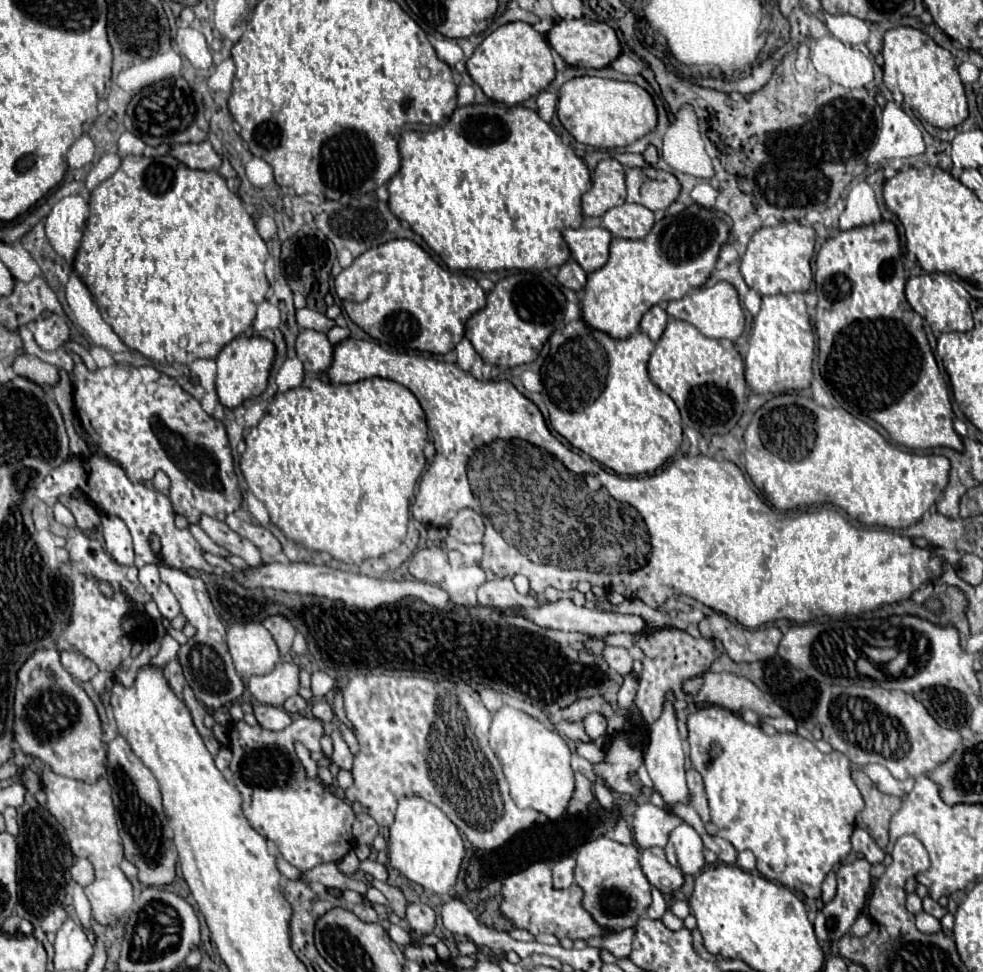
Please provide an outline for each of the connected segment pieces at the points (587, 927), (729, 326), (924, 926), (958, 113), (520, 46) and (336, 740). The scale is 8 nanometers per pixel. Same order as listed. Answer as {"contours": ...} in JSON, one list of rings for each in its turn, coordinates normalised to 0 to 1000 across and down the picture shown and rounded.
{"contours":[[[[546,887],[538,891],[532,897],[526,897],[518,901],[512,907],[512,930],[510,938],[524,949],[526,955],[538,957],[542,963],[548,959],[561,959],[565,963],[573,963],[568,966],[574,975],[582,975],[587,965],[601,965],[601,963],[615,963],[615,959],[603,949],[603,944],[593,936],[591,932],[591,914],[583,909],[577,916],[565,916],[561,912],[561,895],[556,889]]],[[[729,290],[723,296],[715,294],[715,296],[699,302],[699,305],[695,305],[693,309],[681,311],[679,323],[683,327],[705,333],[719,348],[740,348],[740,350],[748,352],[756,344],[756,337],[758,337],[758,323],[756,323],[750,298],[742,290]]],[[[935,938],[933,940],[933,955],[941,961],[949,961],[949,959],[957,957],[957,949],[951,942],[943,940],[943,938]]],[[[915,27],[900,33],[898,39],[898,84],[906,95],[917,95],[921,107],[925,107],[939,123],[953,132],[976,130],[984,121],[984,101],[980,84],[974,74],[974,66],[965,51],[957,49],[937,31],[927,27]]],[[[520,23],[497,35],[475,62],[475,72],[481,84],[504,105],[524,109],[552,95],[565,80],[561,49],[552,35],[536,23]]],[[[341,751],[341,753],[337,755],[337,761],[339,761],[339,776],[337,776],[337,782],[339,782],[345,790],[355,792],[357,786],[359,786],[359,776],[355,774],[355,770],[353,770],[349,757],[345,755],[345,751]]]]}

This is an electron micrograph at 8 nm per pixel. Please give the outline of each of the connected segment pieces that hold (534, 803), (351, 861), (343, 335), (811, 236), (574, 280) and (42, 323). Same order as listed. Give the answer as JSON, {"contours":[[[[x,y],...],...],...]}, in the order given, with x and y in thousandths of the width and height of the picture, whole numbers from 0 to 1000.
{"contours":[[[[512,726],[502,735],[497,749],[497,767],[512,788],[512,796],[518,805],[520,821],[528,831],[542,831],[561,844],[575,837],[575,831],[583,819],[583,792],[581,792],[581,770],[577,761],[554,749],[548,741],[522,726]]],[[[357,874],[353,881],[344,888],[346,895],[351,899],[361,899],[365,895],[365,883],[361,881],[361,877]]],[[[341,335],[341,337],[337,337],[337,340],[333,342],[333,348],[335,348],[337,354],[345,354],[347,350],[353,350],[355,346],[357,346],[355,337],[345,337],[345,335]]],[[[795,228],[784,235],[770,237],[754,267],[754,282],[764,298],[774,305],[799,302],[799,300],[821,300],[827,288],[825,263],[829,253],[829,237],[811,228]]],[[[581,265],[581,267],[577,267],[577,270],[569,276],[569,280],[567,280],[567,288],[569,288],[573,294],[577,294],[579,298],[589,300],[589,298],[595,296],[597,280],[595,280],[595,278]]],[[[52,323],[50,327],[42,327],[42,329],[36,331],[34,346],[36,346],[36,352],[44,360],[52,362],[52,360],[58,360],[60,356],[64,356],[68,352],[70,335],[68,335],[68,331],[62,325]]]]}

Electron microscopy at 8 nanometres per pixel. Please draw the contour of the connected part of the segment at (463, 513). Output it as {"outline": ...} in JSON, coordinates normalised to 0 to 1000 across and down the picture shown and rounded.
{"outline":[[[473,523],[465,527],[465,531],[461,533],[455,545],[461,553],[465,553],[471,560],[487,560],[491,556],[493,541],[485,527],[481,527],[479,523]]]}

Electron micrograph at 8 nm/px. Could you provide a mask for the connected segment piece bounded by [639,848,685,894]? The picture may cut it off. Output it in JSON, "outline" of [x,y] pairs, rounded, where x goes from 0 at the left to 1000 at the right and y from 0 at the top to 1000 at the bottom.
{"outline":[[[672,872],[652,874],[650,889],[652,889],[658,905],[668,916],[672,916],[672,920],[683,920],[685,912],[695,912],[695,907],[697,907],[697,903],[691,903],[691,895],[687,891],[683,891],[677,881],[672,881]]]}

